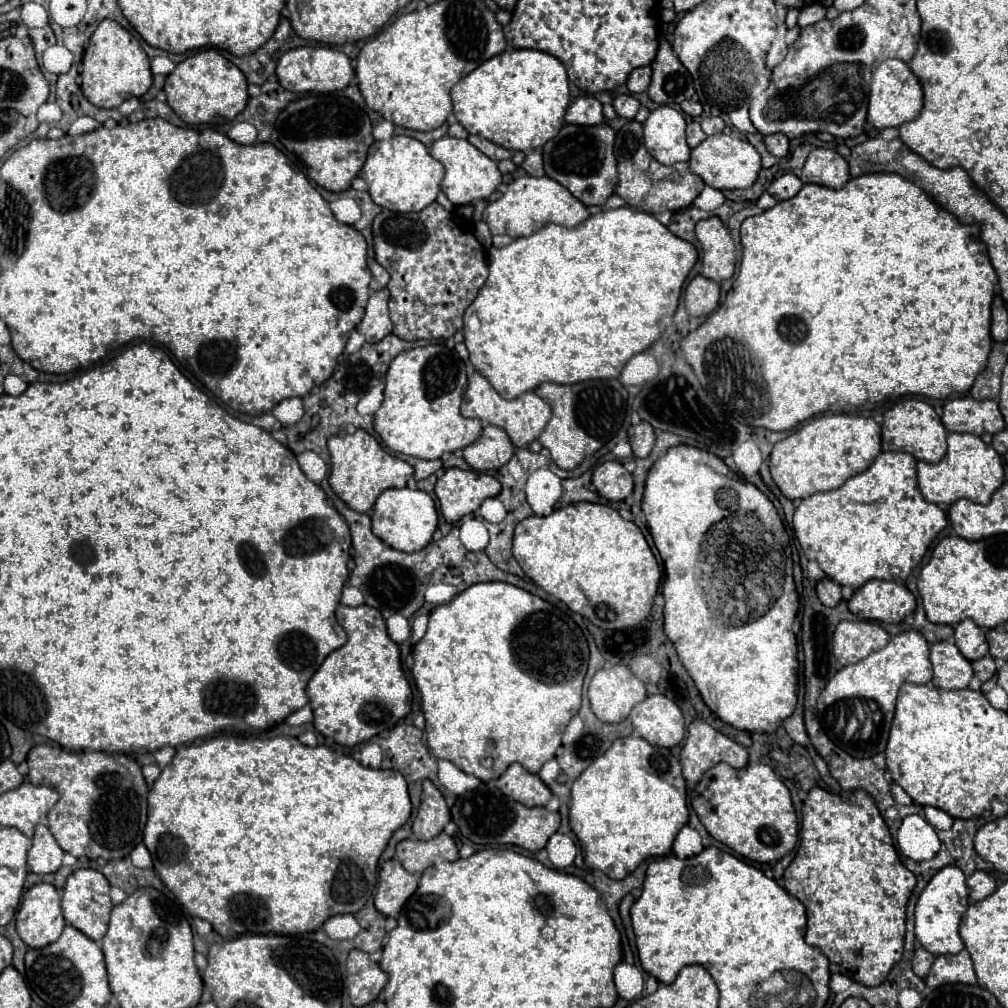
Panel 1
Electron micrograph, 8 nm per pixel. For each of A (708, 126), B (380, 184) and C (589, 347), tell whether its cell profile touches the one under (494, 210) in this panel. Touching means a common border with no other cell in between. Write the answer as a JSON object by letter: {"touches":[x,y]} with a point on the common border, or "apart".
{"A":"apart","B":"apart","C":{"touches":[554,223]}}

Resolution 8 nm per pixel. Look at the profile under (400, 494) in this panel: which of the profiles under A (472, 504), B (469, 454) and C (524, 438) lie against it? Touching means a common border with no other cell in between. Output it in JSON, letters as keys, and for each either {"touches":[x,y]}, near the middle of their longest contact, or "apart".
{"A":{"touches":[437,504]},"B":"apart","C":"apart"}

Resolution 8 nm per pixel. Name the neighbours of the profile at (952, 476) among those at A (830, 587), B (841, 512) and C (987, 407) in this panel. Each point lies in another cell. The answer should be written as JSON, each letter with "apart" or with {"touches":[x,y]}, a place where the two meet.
{"A":"apart","B":{"touches":[920,490]},"C":{"touches":[965,432]}}

